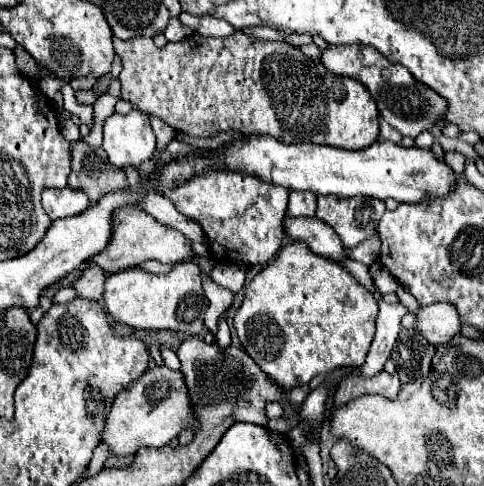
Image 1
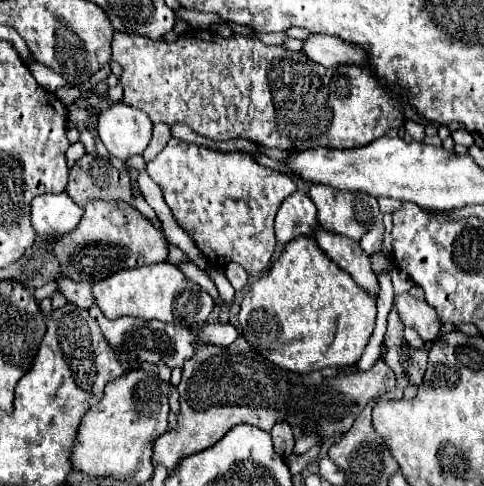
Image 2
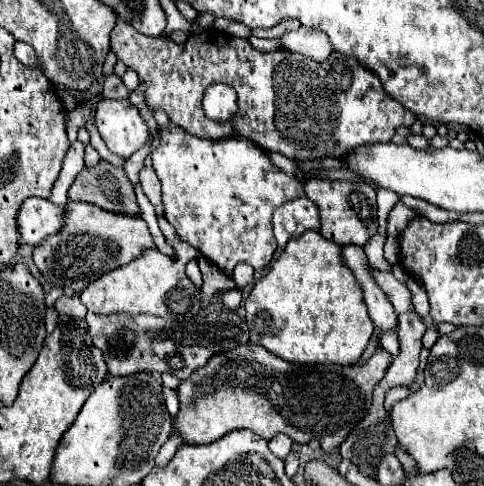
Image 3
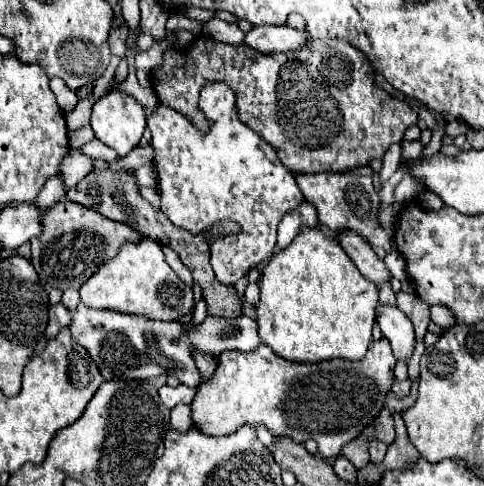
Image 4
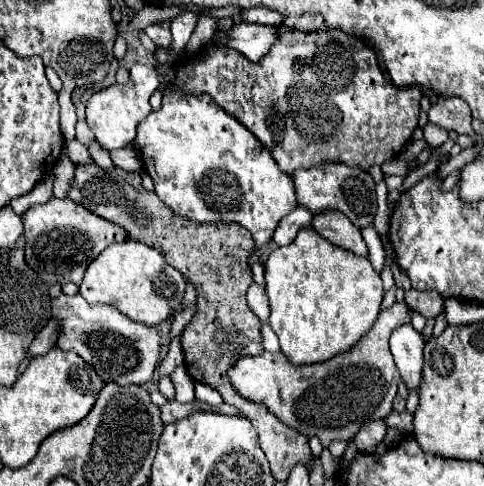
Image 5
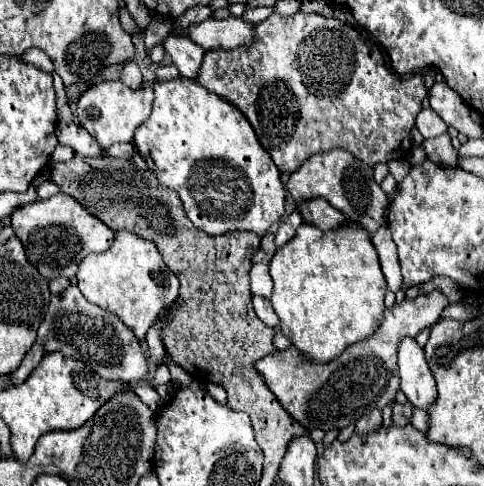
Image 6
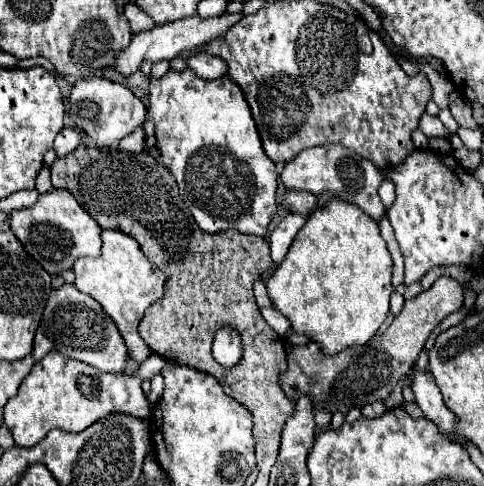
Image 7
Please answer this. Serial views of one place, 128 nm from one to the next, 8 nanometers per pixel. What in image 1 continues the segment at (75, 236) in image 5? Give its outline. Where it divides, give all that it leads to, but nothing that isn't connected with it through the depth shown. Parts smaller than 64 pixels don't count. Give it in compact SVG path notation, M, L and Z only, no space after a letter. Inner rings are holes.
M120 208L120 212L116 212L116 228L112 234L112 244L104 248L100 256L94 256L92 262L104 268L106 274L112 274L124 268L132 268L146 260L158 260L162 264L178 264L190 260L192 256L194 256L192 244L182 232L156 222L156 218L152 218L140 208Z

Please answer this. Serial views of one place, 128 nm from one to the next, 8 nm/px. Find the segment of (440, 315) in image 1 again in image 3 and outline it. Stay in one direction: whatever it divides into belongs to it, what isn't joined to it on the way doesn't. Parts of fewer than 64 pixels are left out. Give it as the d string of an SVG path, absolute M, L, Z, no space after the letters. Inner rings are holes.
M374 270L374 276L376 276L376 282L380 282L380 288L388 296L388 300L392 302L396 314L414 312L412 294L410 294L410 290L408 290L406 284L398 282L390 272L378 272L378 270Z

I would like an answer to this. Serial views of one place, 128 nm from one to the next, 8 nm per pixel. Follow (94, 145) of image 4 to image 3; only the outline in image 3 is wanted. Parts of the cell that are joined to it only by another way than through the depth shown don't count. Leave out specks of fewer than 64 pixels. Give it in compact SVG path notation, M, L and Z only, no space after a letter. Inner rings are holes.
M76 140L68 148L64 162L62 162L62 172L60 178L56 180L54 188L52 188L52 196L50 200L56 204L66 204L68 202L68 188L72 186L72 180L78 176L78 172L84 168L84 151L85 146L82 142Z

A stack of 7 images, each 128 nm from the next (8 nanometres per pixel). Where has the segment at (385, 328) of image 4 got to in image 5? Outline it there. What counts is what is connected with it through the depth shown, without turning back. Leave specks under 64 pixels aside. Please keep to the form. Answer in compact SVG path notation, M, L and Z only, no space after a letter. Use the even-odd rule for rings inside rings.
M410 322L400 324L390 336L390 350L392 350L394 362L396 362L396 368L402 376L402 380L406 382L408 390L420 388L422 348L424 348L424 340L412 328Z

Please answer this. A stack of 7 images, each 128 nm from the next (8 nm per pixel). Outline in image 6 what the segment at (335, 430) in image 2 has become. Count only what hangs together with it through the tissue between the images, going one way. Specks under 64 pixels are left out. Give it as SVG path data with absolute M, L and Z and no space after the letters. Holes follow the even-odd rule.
M442 292L424 294L412 300L404 298L402 302L396 302L392 308L384 310L384 320L378 324L372 336L348 346L346 352L332 362L312 364L290 346L284 352L264 356L254 364L254 368L262 376L268 390L278 398L282 408L306 430L342 430L360 420L360 416L372 410L384 410L396 400L396 392L400 390L396 366L396 348L400 336L414 338L420 330L434 326L446 306L448 300Z

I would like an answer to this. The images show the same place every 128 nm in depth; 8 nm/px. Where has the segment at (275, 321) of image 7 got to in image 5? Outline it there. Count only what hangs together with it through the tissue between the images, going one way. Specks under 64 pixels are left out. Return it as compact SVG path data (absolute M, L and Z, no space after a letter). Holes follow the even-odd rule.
M252 284L252 286L248 288L248 306L252 308L252 312L254 312L262 322L268 318L268 312L270 312L270 308L268 308L268 296L266 296L266 292L264 292L262 286Z

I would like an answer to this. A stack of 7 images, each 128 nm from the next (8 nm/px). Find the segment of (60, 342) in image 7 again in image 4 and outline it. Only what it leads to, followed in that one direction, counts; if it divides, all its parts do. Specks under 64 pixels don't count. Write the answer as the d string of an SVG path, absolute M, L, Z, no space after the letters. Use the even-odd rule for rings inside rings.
M78 304L76 310L72 310L72 334L74 338L88 348L92 360L98 364L104 380L146 380L152 376L160 374L172 374L176 376L182 384L186 386L198 386L202 380L202 374L196 366L196 356L194 352L200 352L204 356L218 356L220 352L226 350L252 350L256 344L260 344L260 336L256 332L256 320L248 316L238 316L238 318L220 318L220 316L206 316L202 324L188 326L186 322L164 322L164 320L150 320L146 316L130 316L130 314L120 314L114 310L92 310L86 304Z

